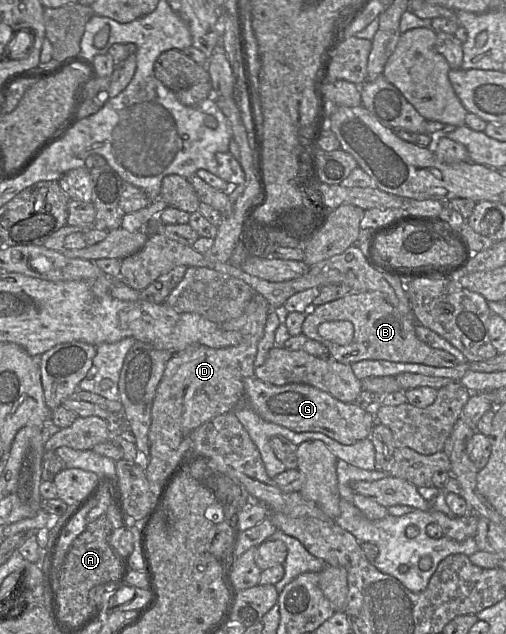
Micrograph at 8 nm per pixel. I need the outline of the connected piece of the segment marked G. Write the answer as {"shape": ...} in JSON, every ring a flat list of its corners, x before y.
{"shape":[[253,377,244,379,242,402,262,419,286,427,294,432,320,432,333,440,351,445,369,438,376,423,376,415,353,403,345,403,331,394,307,384,277,386]]}

